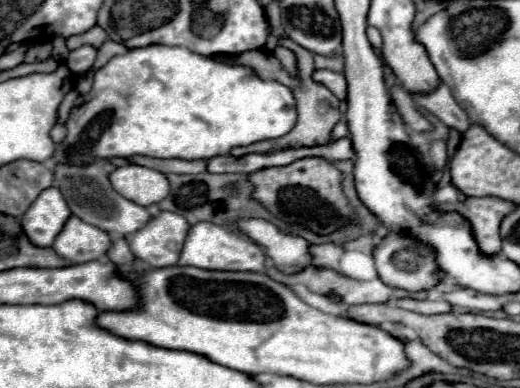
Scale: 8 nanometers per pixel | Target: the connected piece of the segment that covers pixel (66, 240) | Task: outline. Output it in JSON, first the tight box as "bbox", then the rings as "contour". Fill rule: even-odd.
{"bbox":[53,215,111,263],"contour":[[[71,215],[63,231],[57,235],[53,249],[59,257],[69,259],[71,263],[89,263],[89,259],[101,259],[111,249],[111,237]]]}

